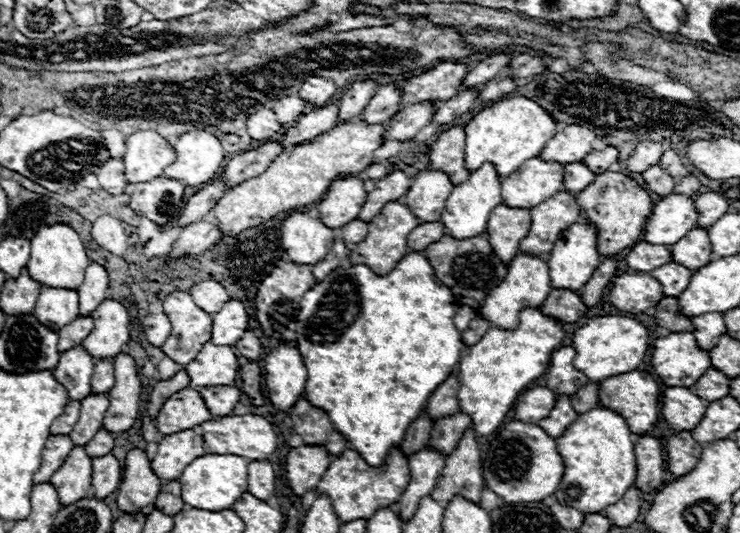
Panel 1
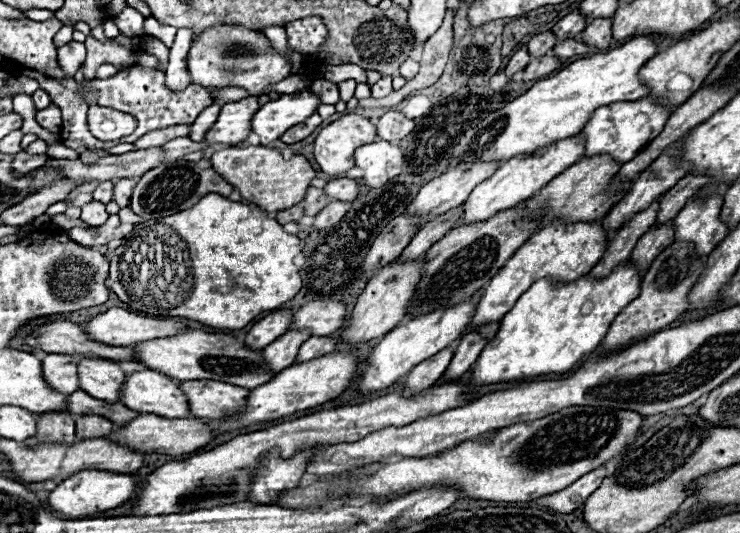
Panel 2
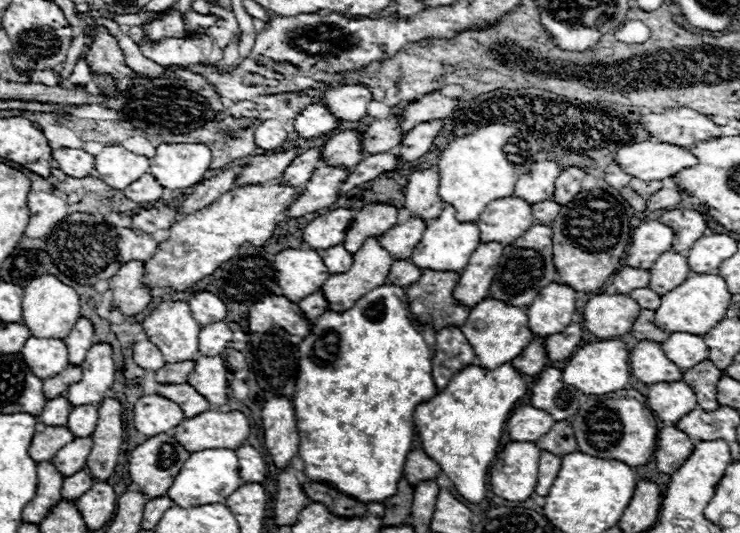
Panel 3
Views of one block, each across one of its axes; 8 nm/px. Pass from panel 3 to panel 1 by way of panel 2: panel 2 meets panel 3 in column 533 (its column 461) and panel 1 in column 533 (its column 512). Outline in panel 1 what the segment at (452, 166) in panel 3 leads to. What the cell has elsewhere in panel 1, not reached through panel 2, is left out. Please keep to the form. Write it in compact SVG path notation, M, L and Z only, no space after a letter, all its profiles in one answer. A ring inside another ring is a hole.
M514 96L506 100L498 100L488 108L480 110L466 124L466 164L468 170L480 168L484 162L496 164L500 176L512 174L520 164L528 158L540 156L546 142L556 134L558 124L554 118L534 100L526 96Z

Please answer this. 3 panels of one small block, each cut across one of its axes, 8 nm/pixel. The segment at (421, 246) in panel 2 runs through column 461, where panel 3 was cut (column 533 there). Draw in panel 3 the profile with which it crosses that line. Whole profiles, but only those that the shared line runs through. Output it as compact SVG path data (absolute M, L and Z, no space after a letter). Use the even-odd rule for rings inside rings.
M544 200L532 206L532 216L538 224L550 224L560 212L560 204L556 204L554 200Z

